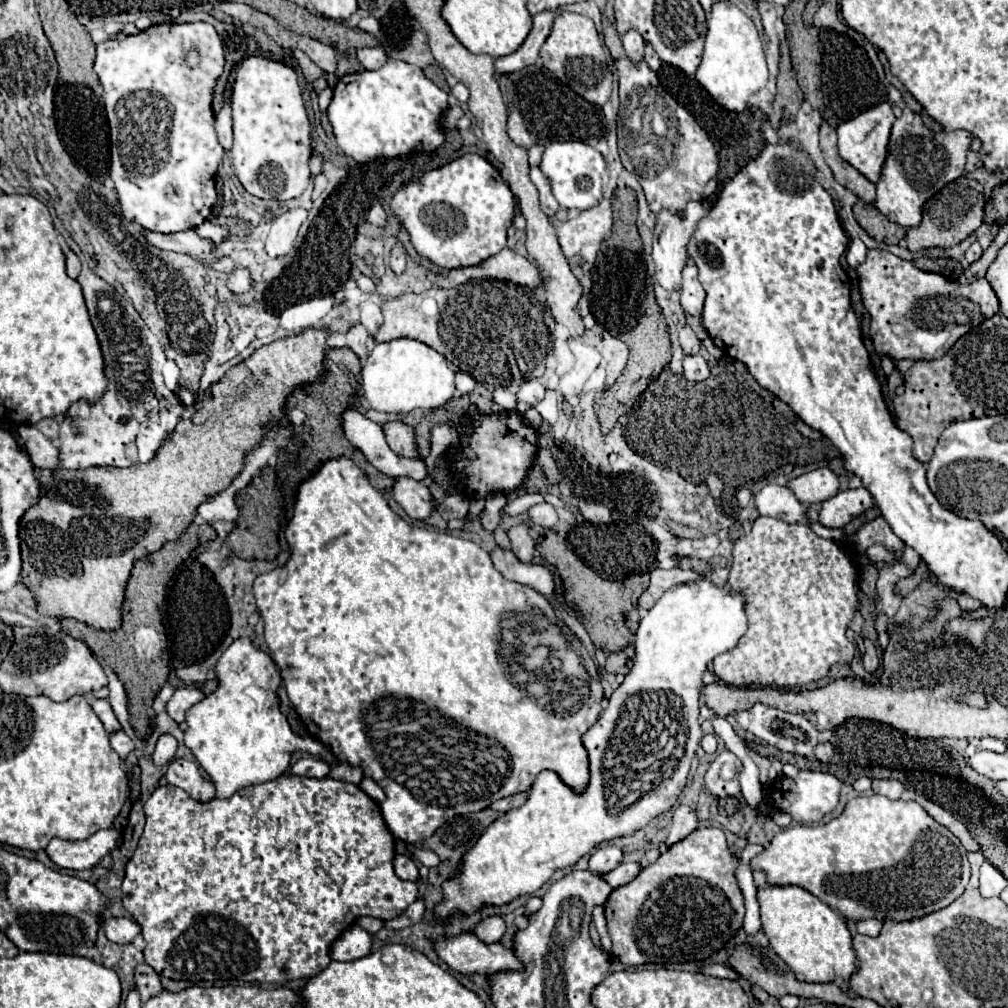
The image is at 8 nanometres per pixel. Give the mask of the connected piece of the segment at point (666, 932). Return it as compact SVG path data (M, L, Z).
M696 828L690 836L670 846L652 866L644 868L628 886L616 888L604 904L612 950L626 966L642 964L684 964L704 962L714 952L724 950L726 940L736 936L744 924L744 896L736 882L740 860L728 850L720 828Z

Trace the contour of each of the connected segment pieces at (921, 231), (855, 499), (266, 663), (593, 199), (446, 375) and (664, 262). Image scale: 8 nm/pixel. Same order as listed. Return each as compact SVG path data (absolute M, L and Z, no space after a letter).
M962 176L950 182L924 206L924 222L918 228L910 228L906 234L906 244L910 252L932 250L932 248L952 248L974 234L984 222L984 192L982 184Z
M862 486L856 490L844 490L838 492L834 498L822 502L818 522L828 528L842 528L852 518L864 514L874 506L872 494Z
M238 638L218 660L218 690L186 712L186 746L216 786L216 798L230 798L244 786L254 786L282 776L295 751L318 756L329 765L336 758L313 737L294 736L286 716L278 710L276 688L280 674L268 654L252 646L248 638Z
M552 142L546 146L540 170L550 180L552 194L562 208L576 208L588 210L602 200L602 188L608 182L606 160L604 156L594 150L590 144L584 142Z
M400 338L380 342L362 366L362 390L370 408L380 412L406 416L414 410L436 410L444 408L446 402L454 398L454 370L442 354L418 340Z
M688 202L686 210L682 210L680 214L672 214L670 210L662 210L658 214L656 220L656 230L654 230L654 264L656 264L656 276L658 282L664 290L680 290L682 286L682 268L686 266L688 260L688 252L686 252L686 244L698 224L700 218L704 218L708 214L708 204L706 202Z

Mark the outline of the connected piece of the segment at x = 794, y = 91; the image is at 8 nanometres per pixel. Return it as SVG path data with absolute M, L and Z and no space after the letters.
M782 40L782 44L780 44L778 94L776 94L774 108L772 108L774 126L778 124L780 118L794 118L794 114L802 102L804 102L802 90L800 90L798 80L796 80L796 70L792 68L792 62L790 62L790 46L786 40Z

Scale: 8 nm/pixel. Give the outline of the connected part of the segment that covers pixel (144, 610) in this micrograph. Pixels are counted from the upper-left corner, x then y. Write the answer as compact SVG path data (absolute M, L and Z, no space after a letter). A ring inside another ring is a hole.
M196 522L182 534L180 542L170 542L162 550L150 554L144 560L138 560L134 564L128 588L126 588L126 600L124 600L124 612L122 612L122 628L114 630L114 634L94 630L74 618L64 618L62 620L62 630L70 634L76 640L82 640L88 644L88 648L100 656L112 662L112 670L120 674L118 678L122 680L126 694L128 694L128 710L130 710L130 724L134 730L152 730L152 722L156 718L156 712L152 706L156 694L160 688L166 684L168 674L170 674L170 664L168 660L160 654L164 654L166 648L166 630L162 622L162 604L164 604L164 594L170 578L174 576L176 568L190 558L190 554L204 542L210 542L210 534L204 532L202 526ZM112 648L112 650L110 650ZM118 650L118 652L116 652ZM126 672L126 674L124 674Z

